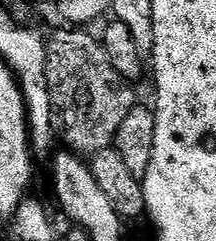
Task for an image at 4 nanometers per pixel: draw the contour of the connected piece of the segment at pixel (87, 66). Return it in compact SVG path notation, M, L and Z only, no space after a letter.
M61 27L57 37L61 41L48 42L49 47L49 74L47 83L51 91L51 103L59 129L65 132L64 145L71 153L80 157L92 157L101 150L109 149L116 142L120 124L127 119L137 98L133 91L134 86L123 79L111 64L104 44L89 33L88 30L77 27Z

